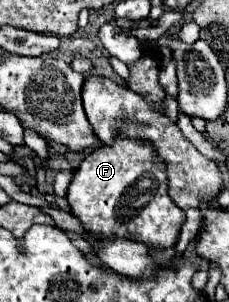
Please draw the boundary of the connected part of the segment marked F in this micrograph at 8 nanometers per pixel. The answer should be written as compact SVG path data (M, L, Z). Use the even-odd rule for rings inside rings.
M119 138L113 146L101 146L81 162L67 188L67 202L71 214L79 218L83 230L91 234L91 238L101 238L101 240L127 238L133 242L143 242L145 246L157 250L173 248L179 238L179 230L185 222L183 210L167 194L167 170L163 160L157 158L149 142L137 142L129 138Z

